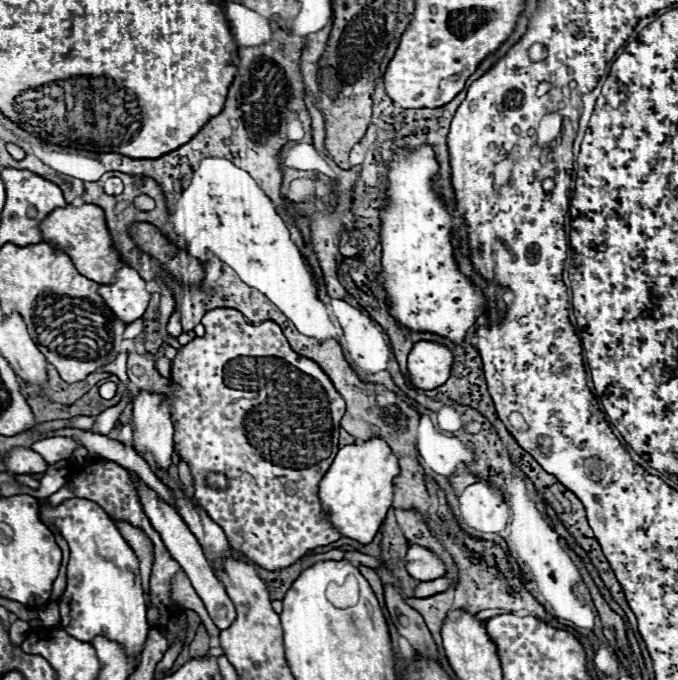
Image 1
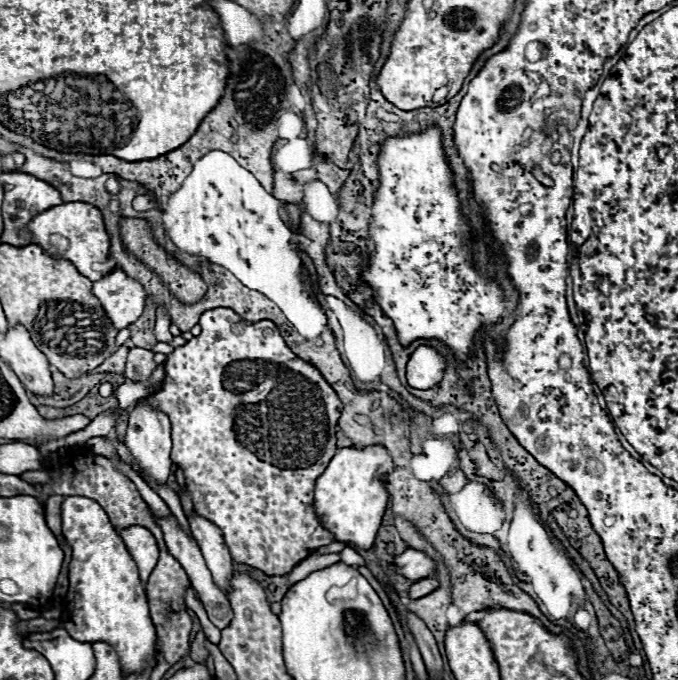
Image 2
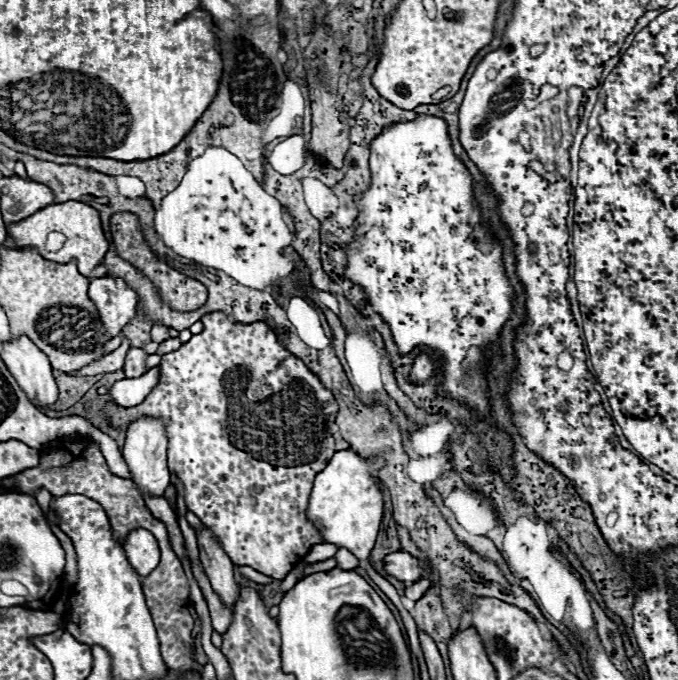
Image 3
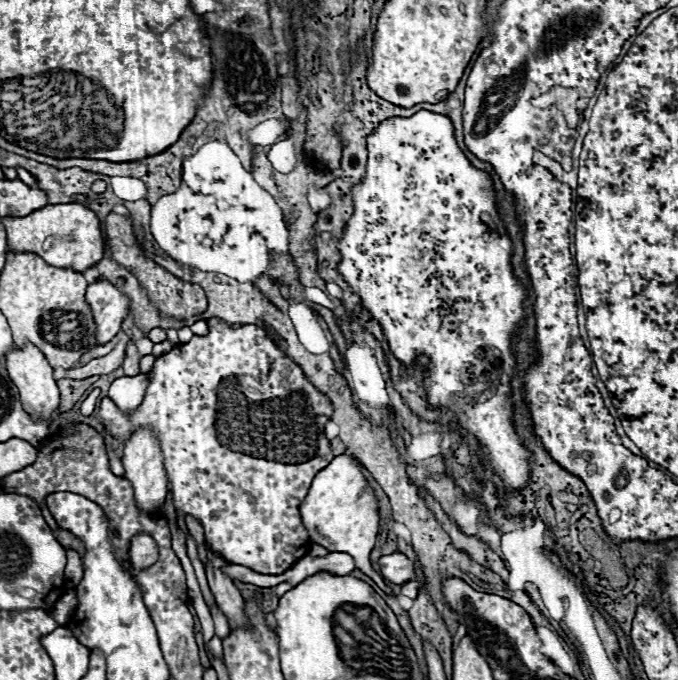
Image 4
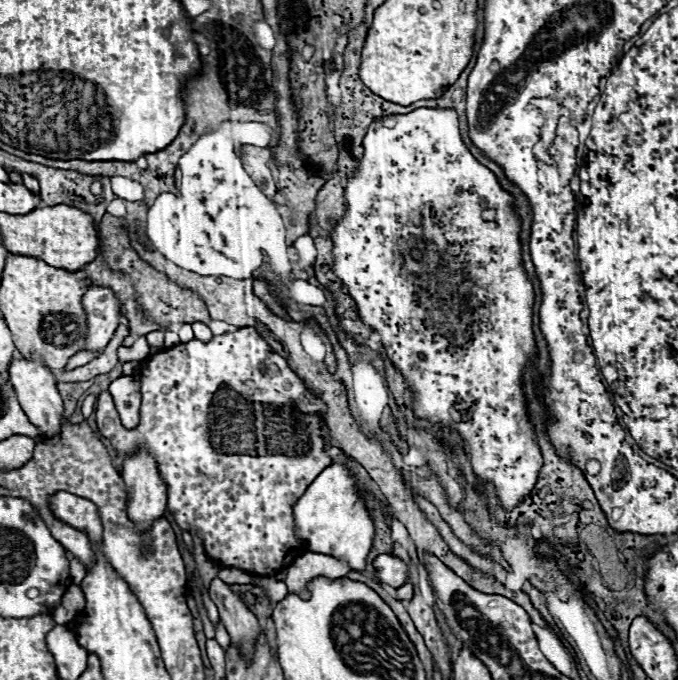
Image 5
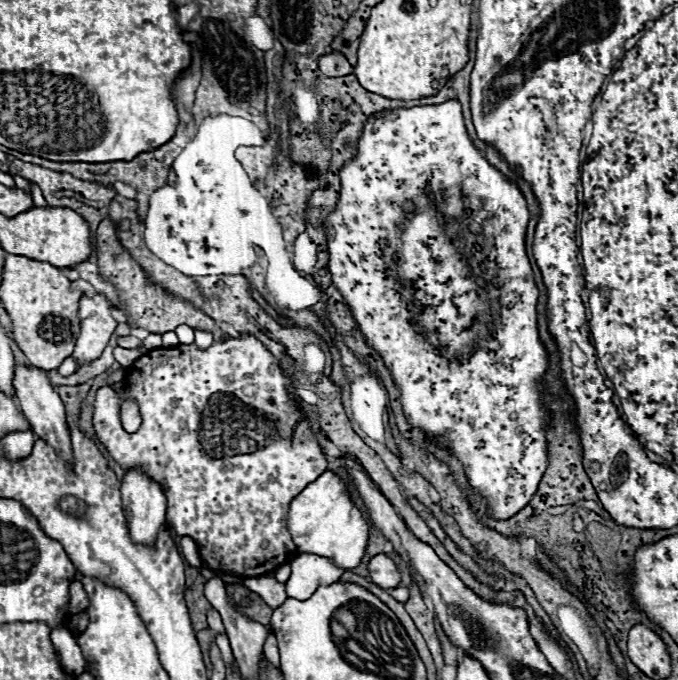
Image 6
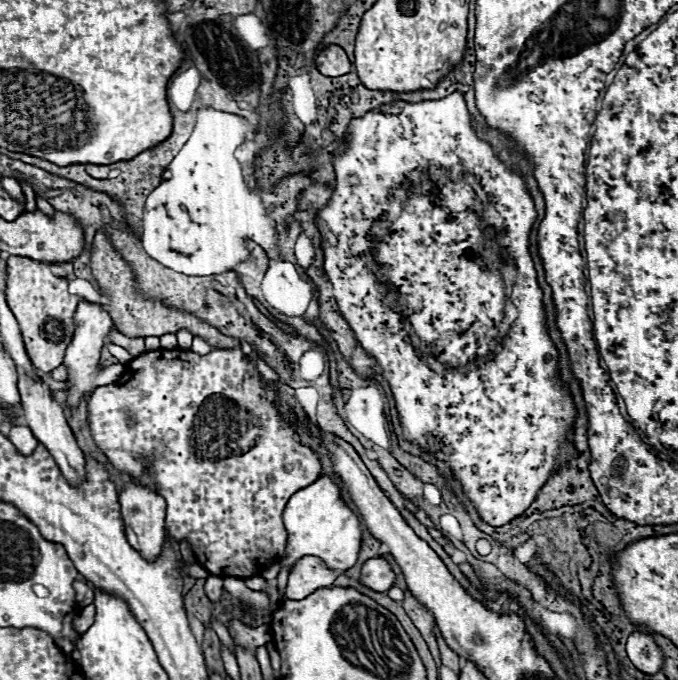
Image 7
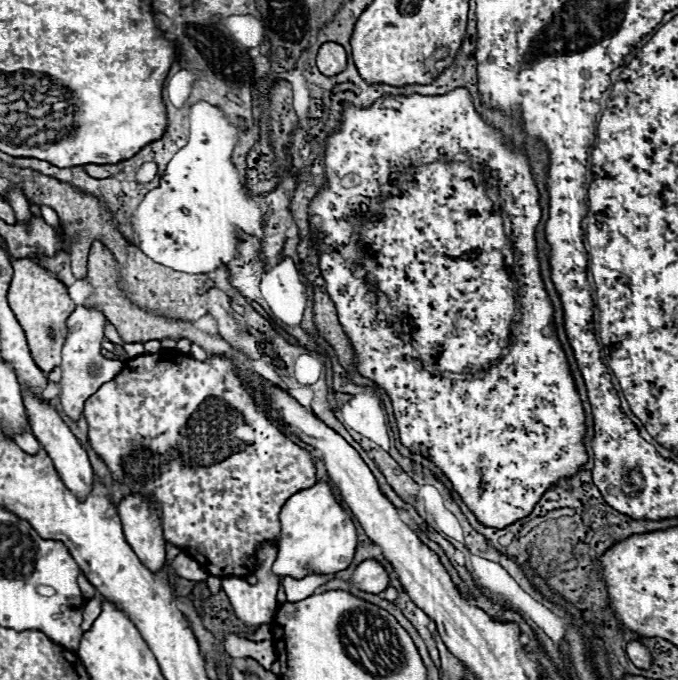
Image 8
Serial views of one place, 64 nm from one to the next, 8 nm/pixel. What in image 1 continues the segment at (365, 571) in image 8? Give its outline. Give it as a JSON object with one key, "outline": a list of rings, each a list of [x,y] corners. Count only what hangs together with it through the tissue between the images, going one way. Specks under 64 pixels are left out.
{"outline":[[[410,546],[404,556],[404,564],[406,564],[408,574],[420,582],[440,578],[446,572],[442,560],[438,560],[436,554],[432,554],[430,550],[422,546]]]}

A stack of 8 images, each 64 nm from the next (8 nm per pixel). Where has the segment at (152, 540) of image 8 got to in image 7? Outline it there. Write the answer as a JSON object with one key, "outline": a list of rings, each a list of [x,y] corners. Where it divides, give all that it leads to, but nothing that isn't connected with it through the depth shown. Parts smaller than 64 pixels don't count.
{"outline":[[[128,484],[120,492],[120,512],[126,528],[126,538],[132,548],[136,548],[148,562],[156,562],[162,554],[162,544],[166,540],[164,534],[164,516],[166,516],[166,504],[162,496],[156,496],[156,492],[138,486],[138,484]]]}

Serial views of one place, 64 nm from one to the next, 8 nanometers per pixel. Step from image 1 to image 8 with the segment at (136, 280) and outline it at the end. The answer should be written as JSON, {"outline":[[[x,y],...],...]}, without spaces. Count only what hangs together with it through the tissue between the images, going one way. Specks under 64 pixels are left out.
{"outline":[[[76,306],[76,310],[66,320],[68,334],[66,334],[66,340],[62,346],[60,402],[62,402],[64,414],[70,420],[80,420],[82,410],[84,410],[84,402],[88,400],[88,396],[92,396],[92,392],[96,392],[102,384],[112,380],[112,376],[116,376],[116,372],[120,372],[120,368],[124,366],[124,362],[108,360],[100,352],[102,340],[104,340],[104,322],[106,322],[106,318],[102,312],[90,310],[86,306]]]}

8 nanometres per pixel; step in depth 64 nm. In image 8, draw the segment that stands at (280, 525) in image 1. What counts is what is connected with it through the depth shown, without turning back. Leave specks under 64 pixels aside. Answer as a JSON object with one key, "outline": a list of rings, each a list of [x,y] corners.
{"outline":[[[160,350],[156,354],[142,354],[142,356],[130,358],[124,362],[124,368],[110,382],[102,384],[98,388],[98,392],[86,400],[83,413],[88,423],[88,438],[92,444],[92,450],[106,462],[112,478],[118,480],[120,484],[126,484],[130,494],[140,494],[148,502],[154,502],[160,510],[160,524],[162,524],[164,540],[182,548],[188,556],[192,556],[196,562],[200,562],[202,568],[210,576],[218,576],[218,578],[250,576],[256,566],[256,558],[254,558],[256,546],[266,540],[276,540],[280,534],[280,520],[278,520],[280,508],[286,504],[286,500],[290,496],[316,484],[316,468],[312,464],[312,456],[306,450],[302,450],[300,446],[296,446],[294,442],[290,442],[280,432],[278,424],[274,424],[274,420],[268,418],[266,410],[254,400],[252,390],[248,392],[244,388],[242,380],[234,374],[232,362],[226,360],[224,356],[212,356],[206,362],[198,362],[176,350]]]}

